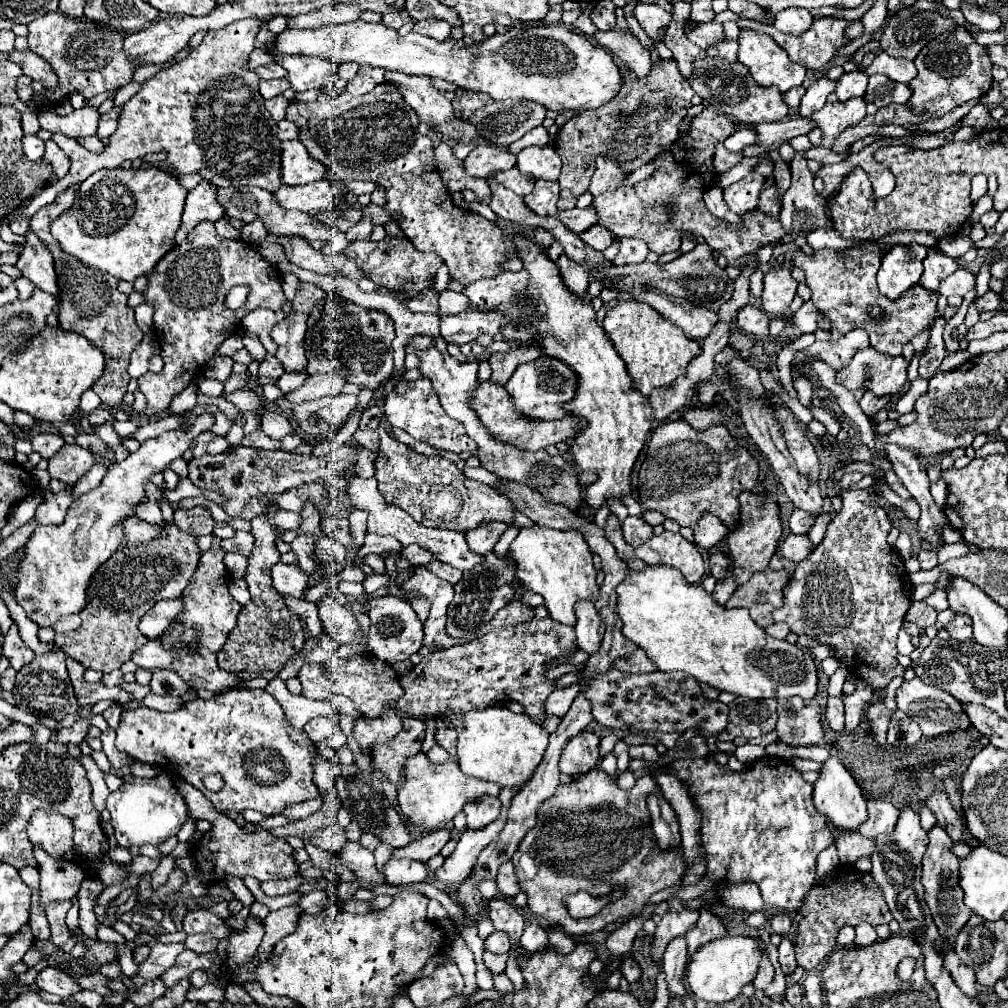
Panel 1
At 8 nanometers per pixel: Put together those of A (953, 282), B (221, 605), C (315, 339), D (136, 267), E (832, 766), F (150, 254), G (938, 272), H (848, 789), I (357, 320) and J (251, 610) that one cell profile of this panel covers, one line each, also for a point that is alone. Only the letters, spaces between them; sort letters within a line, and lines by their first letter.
A
B
C I
D F
E H
G
J

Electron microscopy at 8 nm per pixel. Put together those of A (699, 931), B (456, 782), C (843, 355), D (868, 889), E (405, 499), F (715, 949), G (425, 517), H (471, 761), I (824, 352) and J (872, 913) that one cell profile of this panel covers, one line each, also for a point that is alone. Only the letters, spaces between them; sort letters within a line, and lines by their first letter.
A
B
C I
D J
E G
F
H

